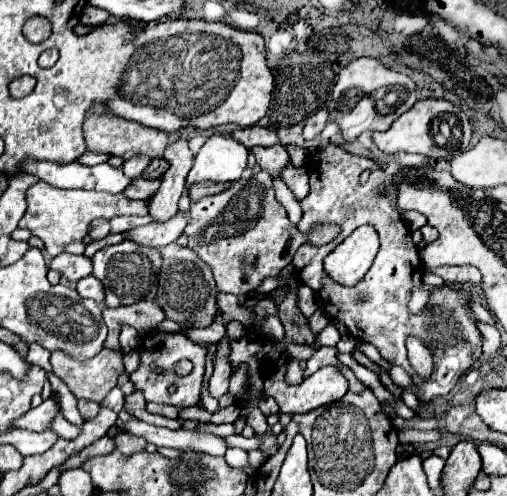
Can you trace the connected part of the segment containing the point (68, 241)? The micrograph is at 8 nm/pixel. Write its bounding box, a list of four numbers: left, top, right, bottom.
[20,182,146,258]

